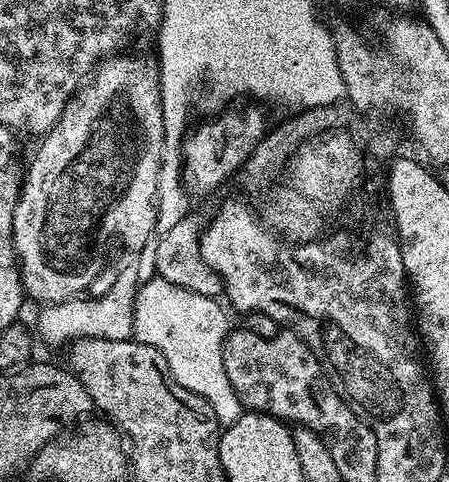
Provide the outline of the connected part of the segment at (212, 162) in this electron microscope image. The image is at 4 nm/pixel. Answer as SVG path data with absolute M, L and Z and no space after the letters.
M245 103L242 109L229 107L216 114L212 119L205 119L201 126L190 135L182 147L181 153L185 156L185 173L189 176L188 184L197 189L217 189L229 176L236 174L243 168L245 153L261 132L261 117L252 104Z

